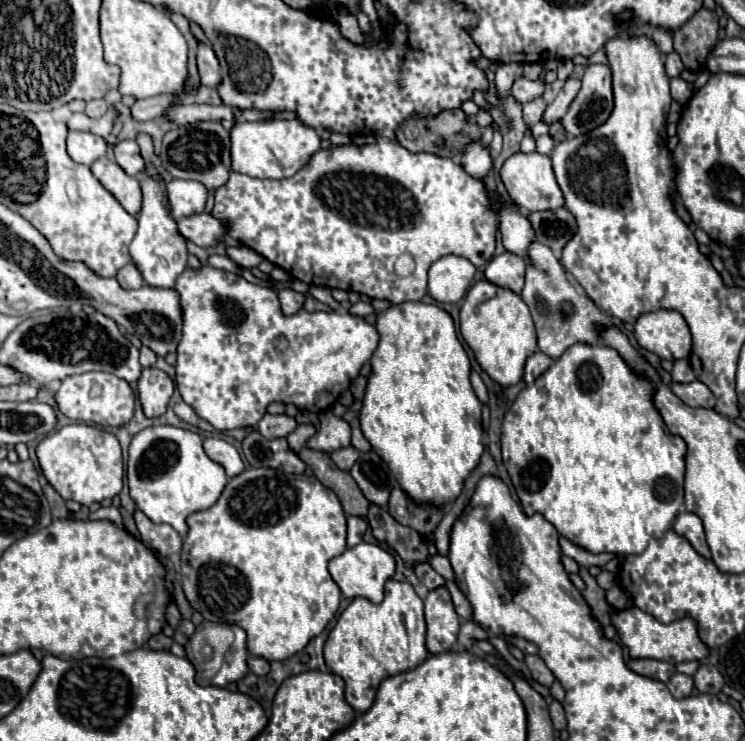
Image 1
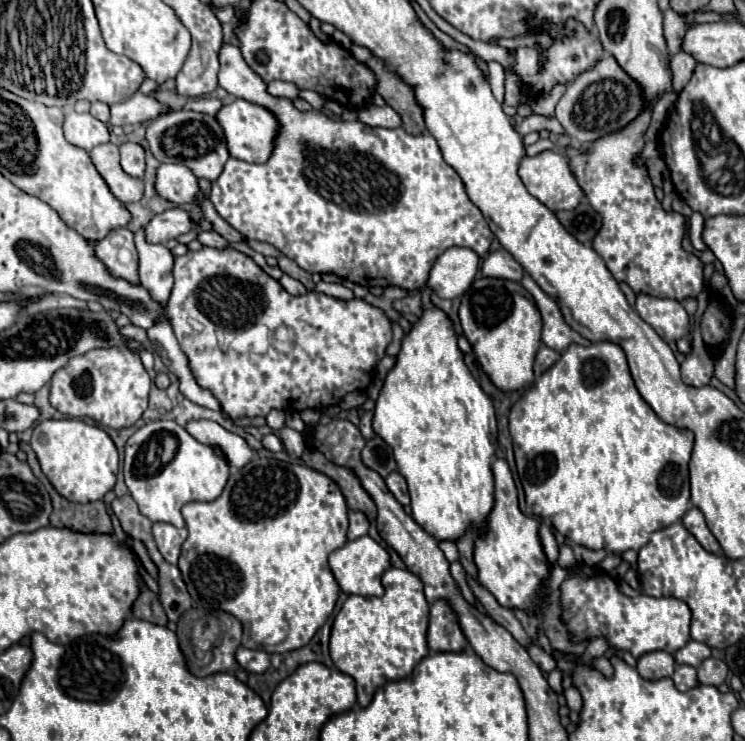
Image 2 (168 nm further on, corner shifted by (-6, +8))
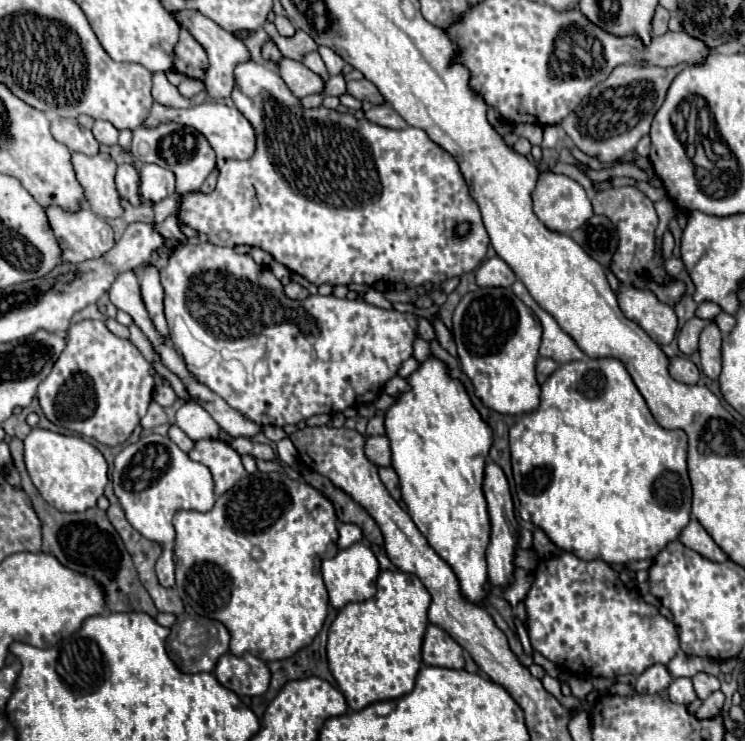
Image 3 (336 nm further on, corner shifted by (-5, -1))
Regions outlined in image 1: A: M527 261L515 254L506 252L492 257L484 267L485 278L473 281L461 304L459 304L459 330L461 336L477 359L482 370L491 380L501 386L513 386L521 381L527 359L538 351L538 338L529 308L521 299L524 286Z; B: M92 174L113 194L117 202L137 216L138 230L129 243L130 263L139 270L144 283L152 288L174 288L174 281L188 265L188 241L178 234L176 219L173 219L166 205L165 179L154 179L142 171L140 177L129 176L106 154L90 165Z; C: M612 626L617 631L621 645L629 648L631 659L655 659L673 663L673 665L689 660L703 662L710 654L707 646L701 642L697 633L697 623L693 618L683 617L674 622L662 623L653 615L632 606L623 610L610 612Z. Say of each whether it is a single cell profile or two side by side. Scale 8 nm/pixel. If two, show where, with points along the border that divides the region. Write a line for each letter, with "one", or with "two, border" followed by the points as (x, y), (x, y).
A: two, border (483, 279), (511, 289), (519, 294)
B: two, border (139, 178), (141, 206), (137, 215)
C: one

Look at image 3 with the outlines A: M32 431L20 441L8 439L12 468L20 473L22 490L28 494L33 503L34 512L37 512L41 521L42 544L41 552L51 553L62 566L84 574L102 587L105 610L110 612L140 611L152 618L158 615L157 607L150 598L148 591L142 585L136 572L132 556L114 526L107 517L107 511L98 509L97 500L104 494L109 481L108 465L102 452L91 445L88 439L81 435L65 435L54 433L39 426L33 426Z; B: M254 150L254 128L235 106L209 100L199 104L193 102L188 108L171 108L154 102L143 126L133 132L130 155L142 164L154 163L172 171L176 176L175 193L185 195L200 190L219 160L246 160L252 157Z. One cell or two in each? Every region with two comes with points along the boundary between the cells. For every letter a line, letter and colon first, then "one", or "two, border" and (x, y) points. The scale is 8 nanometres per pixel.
A: two, border (23, 441), (22, 458), (29, 479), (51, 506), (64, 512), (95, 506)
B: two, border (143, 126), (154, 126), (162, 121), (174, 121), (191, 126), (205, 138), (218, 160)

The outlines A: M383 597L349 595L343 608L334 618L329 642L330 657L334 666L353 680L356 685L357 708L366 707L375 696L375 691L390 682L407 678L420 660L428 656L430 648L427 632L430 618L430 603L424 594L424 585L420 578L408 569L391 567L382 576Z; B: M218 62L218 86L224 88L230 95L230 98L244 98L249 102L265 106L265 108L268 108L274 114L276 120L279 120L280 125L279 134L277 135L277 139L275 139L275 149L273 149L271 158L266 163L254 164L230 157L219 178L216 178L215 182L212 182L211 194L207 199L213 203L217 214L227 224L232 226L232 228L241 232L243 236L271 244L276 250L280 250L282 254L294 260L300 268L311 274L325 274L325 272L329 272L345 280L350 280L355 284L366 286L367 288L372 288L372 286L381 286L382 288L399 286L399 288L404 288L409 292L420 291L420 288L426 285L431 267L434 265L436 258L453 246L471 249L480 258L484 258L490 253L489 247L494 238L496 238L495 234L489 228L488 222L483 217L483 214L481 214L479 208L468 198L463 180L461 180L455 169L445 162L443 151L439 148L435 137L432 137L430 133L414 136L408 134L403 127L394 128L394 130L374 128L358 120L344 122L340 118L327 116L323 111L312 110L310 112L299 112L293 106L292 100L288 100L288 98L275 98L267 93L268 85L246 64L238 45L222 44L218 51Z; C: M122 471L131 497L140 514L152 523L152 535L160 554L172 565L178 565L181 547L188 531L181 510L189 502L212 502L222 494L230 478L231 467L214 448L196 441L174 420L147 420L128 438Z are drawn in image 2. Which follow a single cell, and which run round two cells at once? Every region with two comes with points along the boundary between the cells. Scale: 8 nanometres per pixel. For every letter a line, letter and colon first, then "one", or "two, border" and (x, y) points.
A: one
B: one
C: two, border (152, 523), (155, 521), (166, 521), (177, 527), (185, 527)

